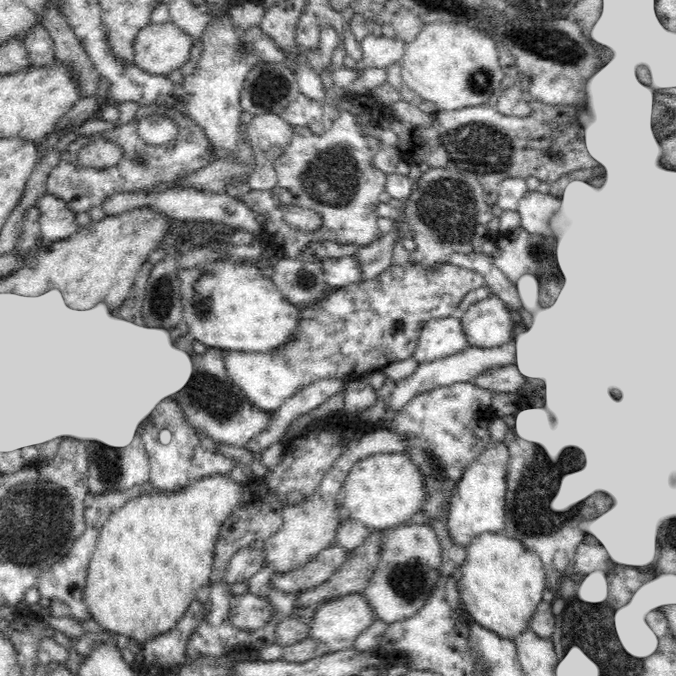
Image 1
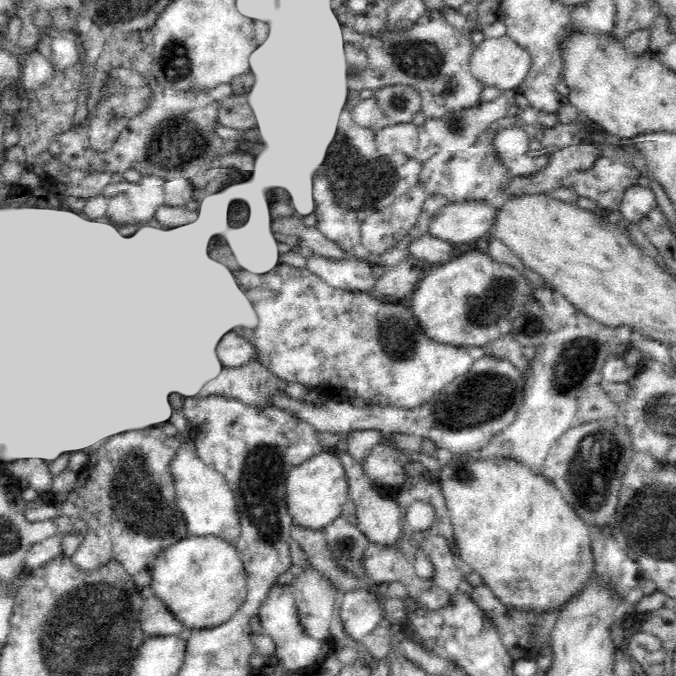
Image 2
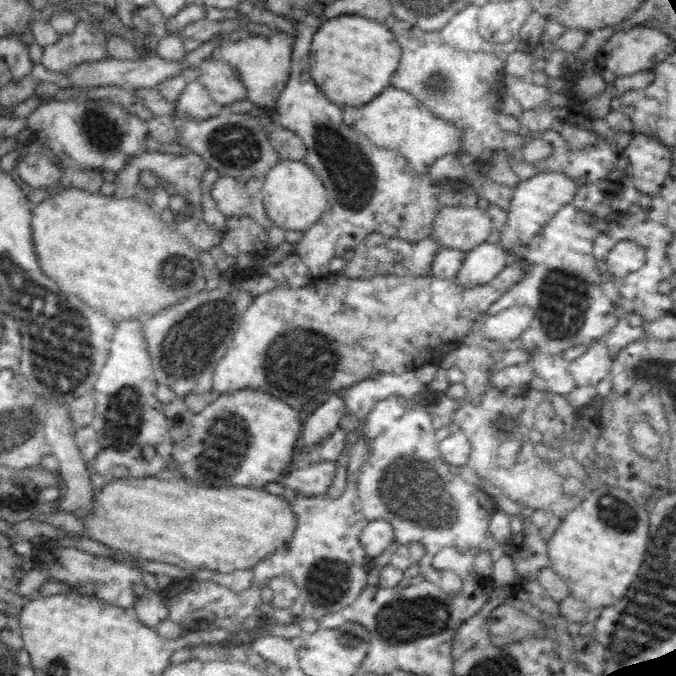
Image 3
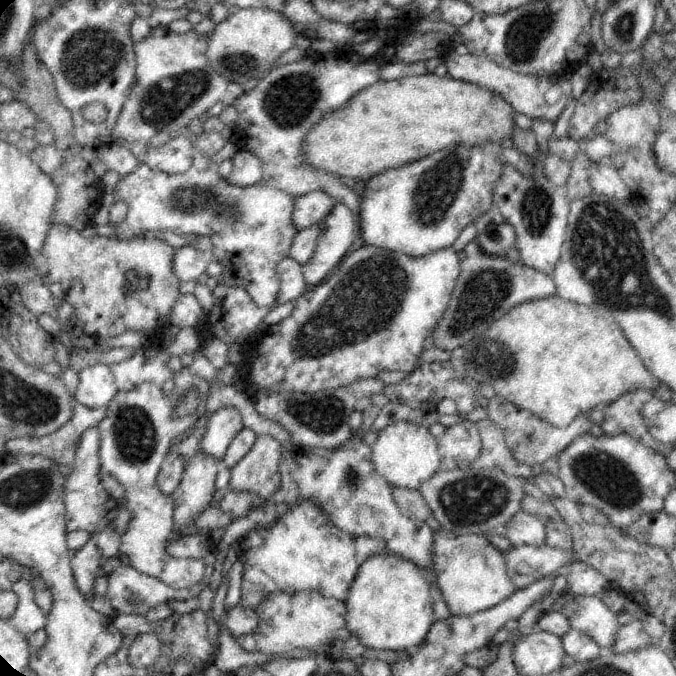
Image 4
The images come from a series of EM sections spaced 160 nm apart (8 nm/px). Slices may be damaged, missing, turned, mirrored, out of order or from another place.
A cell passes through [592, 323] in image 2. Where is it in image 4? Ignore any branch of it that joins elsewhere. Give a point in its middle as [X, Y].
[539, 212]

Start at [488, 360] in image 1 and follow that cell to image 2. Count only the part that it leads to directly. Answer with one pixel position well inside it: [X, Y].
[464, 417]

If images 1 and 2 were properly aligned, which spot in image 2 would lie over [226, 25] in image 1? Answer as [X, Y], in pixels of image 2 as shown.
[448, 35]

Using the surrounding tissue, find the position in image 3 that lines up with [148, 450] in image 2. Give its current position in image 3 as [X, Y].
[459, 142]

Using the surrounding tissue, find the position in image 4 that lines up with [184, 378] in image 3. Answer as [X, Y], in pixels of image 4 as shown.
[483, 259]

